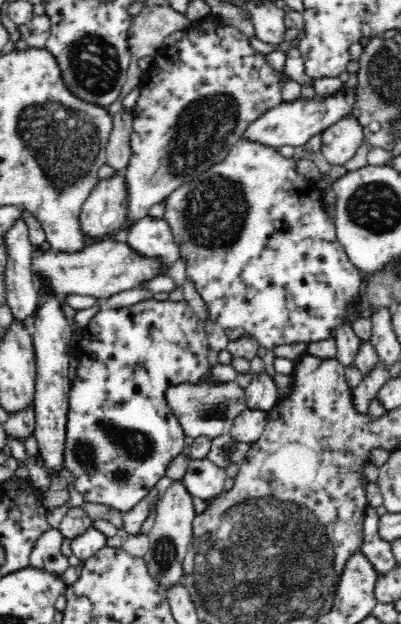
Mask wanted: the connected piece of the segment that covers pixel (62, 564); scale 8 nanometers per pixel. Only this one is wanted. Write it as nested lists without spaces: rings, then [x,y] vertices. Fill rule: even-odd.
[[[48,529],[34,544],[29,557],[29,566],[63,575],[70,567],[68,558],[62,553],[64,536],[59,529]]]

